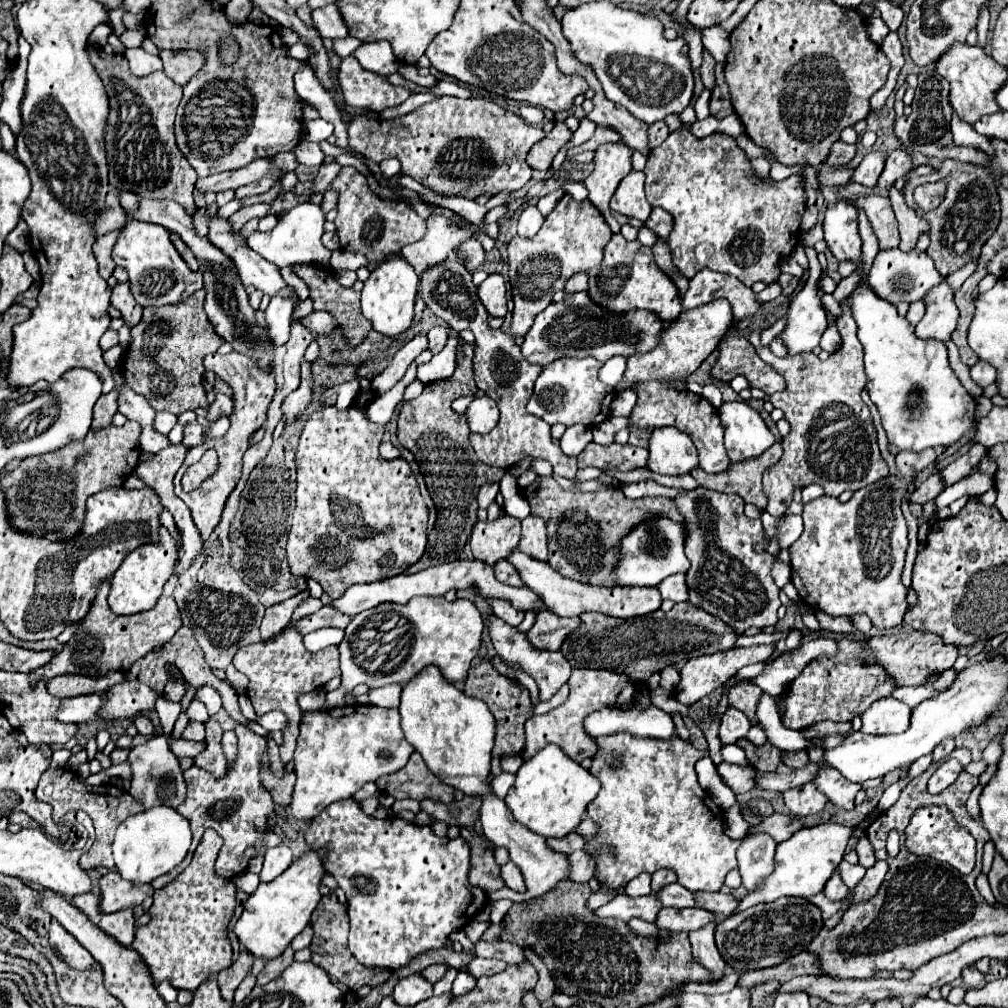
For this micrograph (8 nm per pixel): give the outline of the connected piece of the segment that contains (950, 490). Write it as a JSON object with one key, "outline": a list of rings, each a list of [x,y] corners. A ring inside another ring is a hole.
{"outline":[[[974,472],[974,474],[970,474],[970,476],[966,476],[964,480],[960,480],[960,482],[956,482],[956,484],[952,484],[952,486],[948,486],[936,500],[934,500],[934,504],[936,504],[936,510],[934,510],[934,514],[930,516],[930,524],[934,524],[934,522],[938,522],[938,512],[942,510],[942,508],[946,508],[946,506],[950,506],[954,500],[958,500],[958,498],[962,498],[962,496],[976,496],[976,494],[984,494],[986,490],[990,490],[994,486],[994,480],[992,480],[992,476],[986,476],[986,474],[980,474],[980,472]]]}

